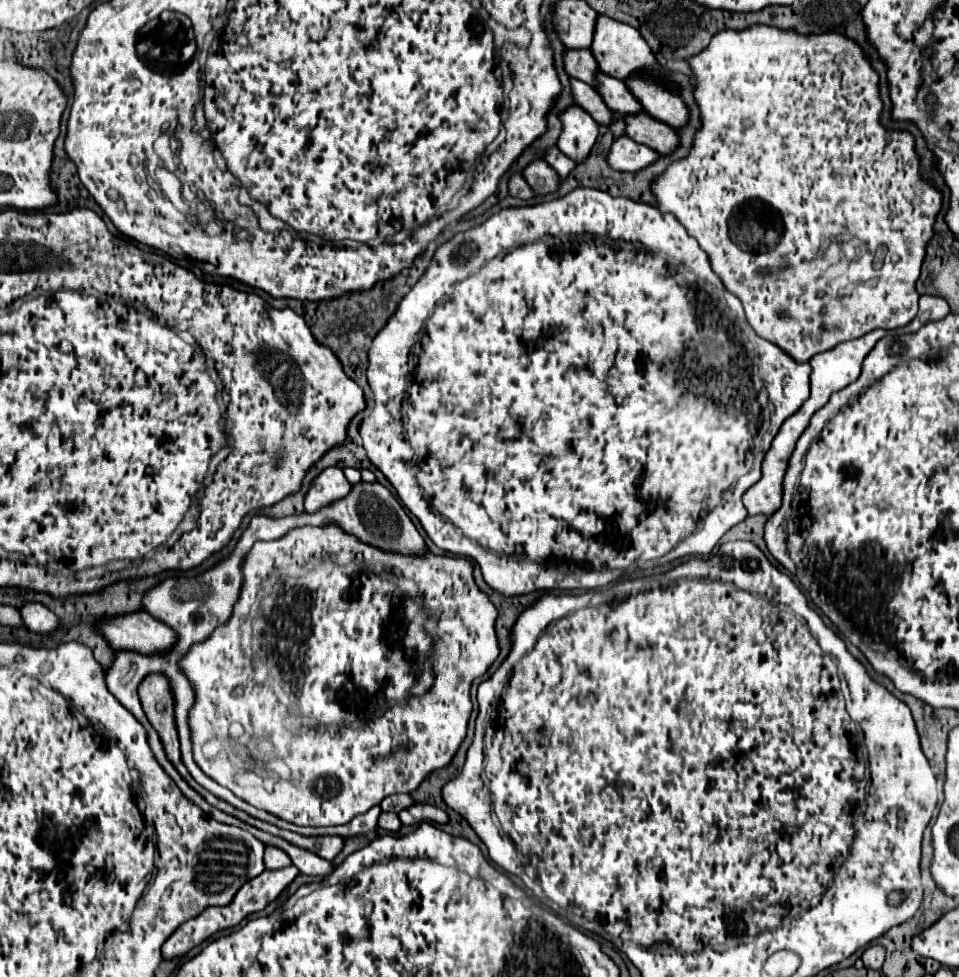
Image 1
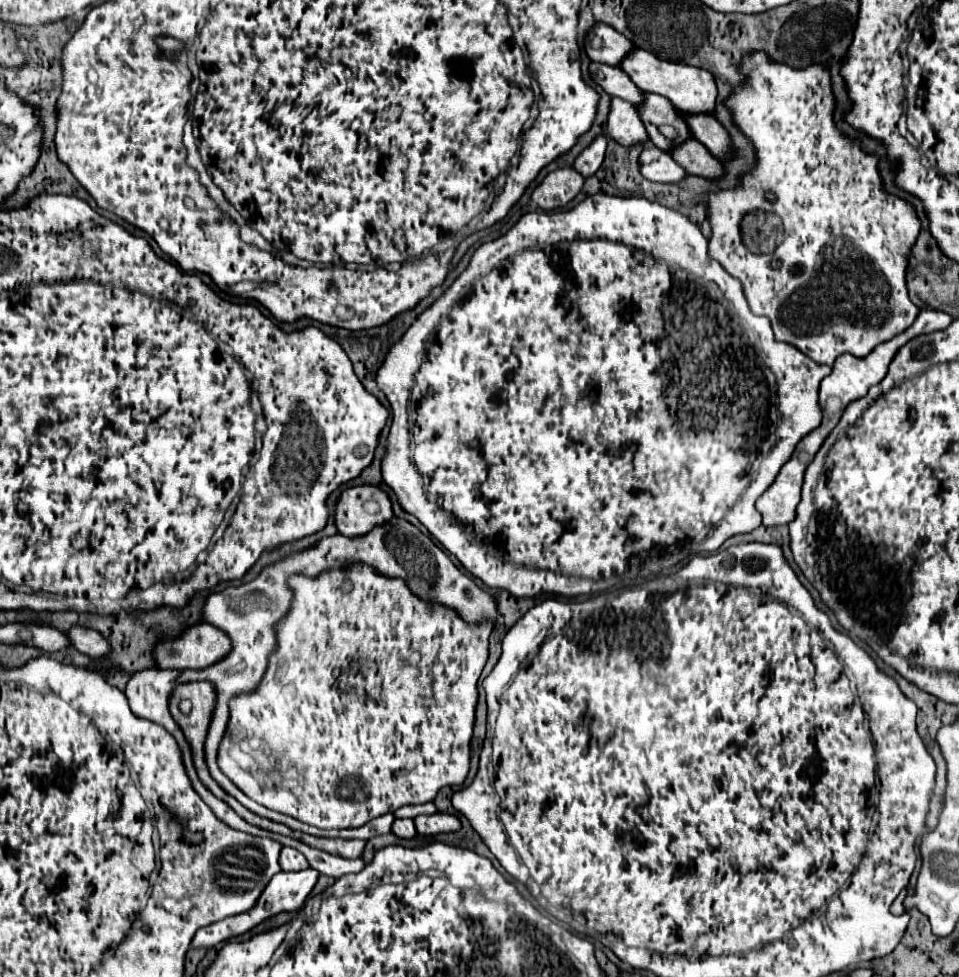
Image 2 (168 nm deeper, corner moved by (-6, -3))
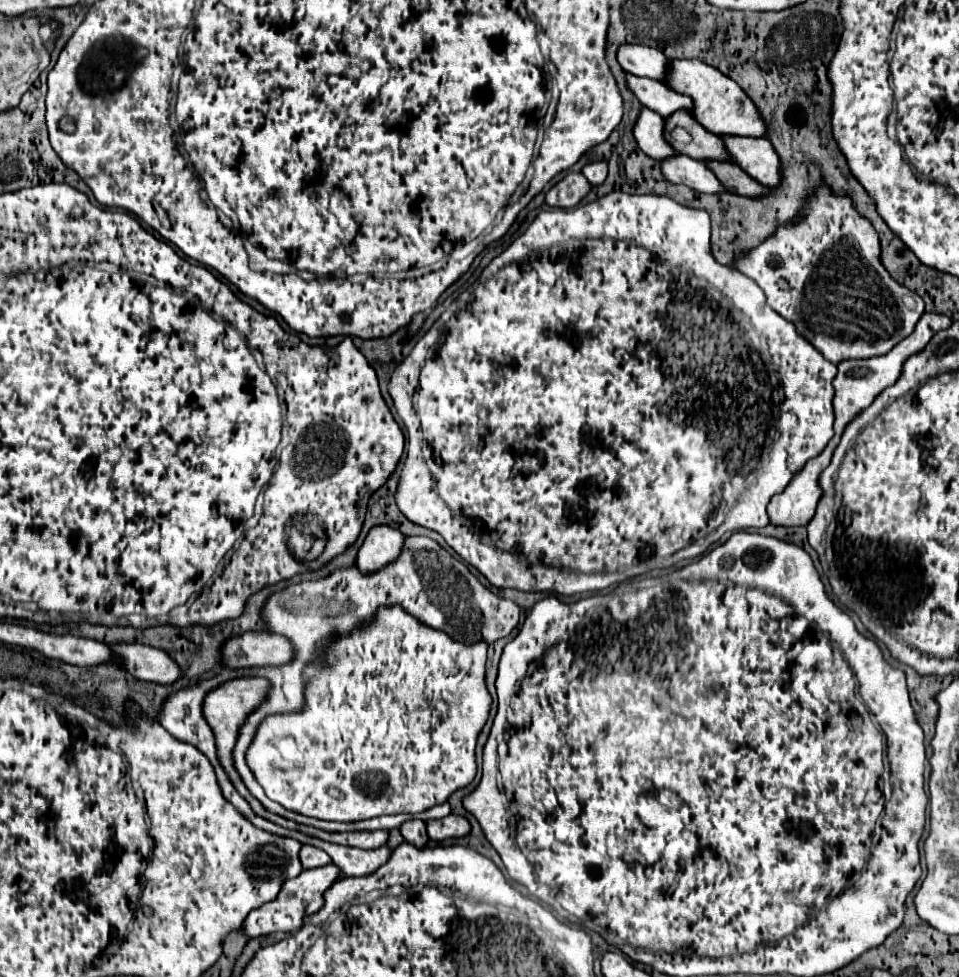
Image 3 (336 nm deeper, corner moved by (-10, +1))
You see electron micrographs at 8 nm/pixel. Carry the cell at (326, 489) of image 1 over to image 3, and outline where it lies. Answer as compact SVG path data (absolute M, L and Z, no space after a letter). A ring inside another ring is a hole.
M374 527L360 553L358 553L358 569L364 571L364 575L372 575L374 571L380 571L394 559L398 559L398 553L404 549L404 535L392 527Z

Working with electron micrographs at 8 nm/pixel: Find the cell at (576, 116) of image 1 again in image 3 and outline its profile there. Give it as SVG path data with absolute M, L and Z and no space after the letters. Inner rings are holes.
M598 161L598 163L590 163L582 169L582 175L588 179L590 185L602 185L606 175L608 175L608 165L604 161Z

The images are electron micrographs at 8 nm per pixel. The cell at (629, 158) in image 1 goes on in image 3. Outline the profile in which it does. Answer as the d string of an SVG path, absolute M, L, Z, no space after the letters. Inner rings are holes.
M676 155L672 159L662 161L662 171L668 181L684 183L700 193L716 195L726 191L718 181L718 177L714 175L714 171L704 161L696 161L686 155Z

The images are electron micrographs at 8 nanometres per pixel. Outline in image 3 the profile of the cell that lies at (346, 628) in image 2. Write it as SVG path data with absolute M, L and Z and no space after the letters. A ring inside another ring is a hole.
M382 607L374 619L374 623L364 625L362 629L354 631L348 637L338 639L338 643L332 643L324 649L326 667L324 671L316 671L314 667L306 669L306 675L310 681L304 687L306 707L300 715L294 717L280 717L280 721L268 721L260 725L258 735L248 749L248 765L256 773L258 783L264 787L266 795L272 801L278 801L286 809L292 809L296 813L302 813L306 817L326 819L326 821L362 821L382 815L396 815L396 813L420 813L434 805L446 803L448 797L470 785L476 777L476 741L478 735L488 719L490 713L490 693L486 689L486 643L480 641L476 645L460 645L452 641L446 633L430 629L422 623L418 623L412 615L404 613L402 607Z

